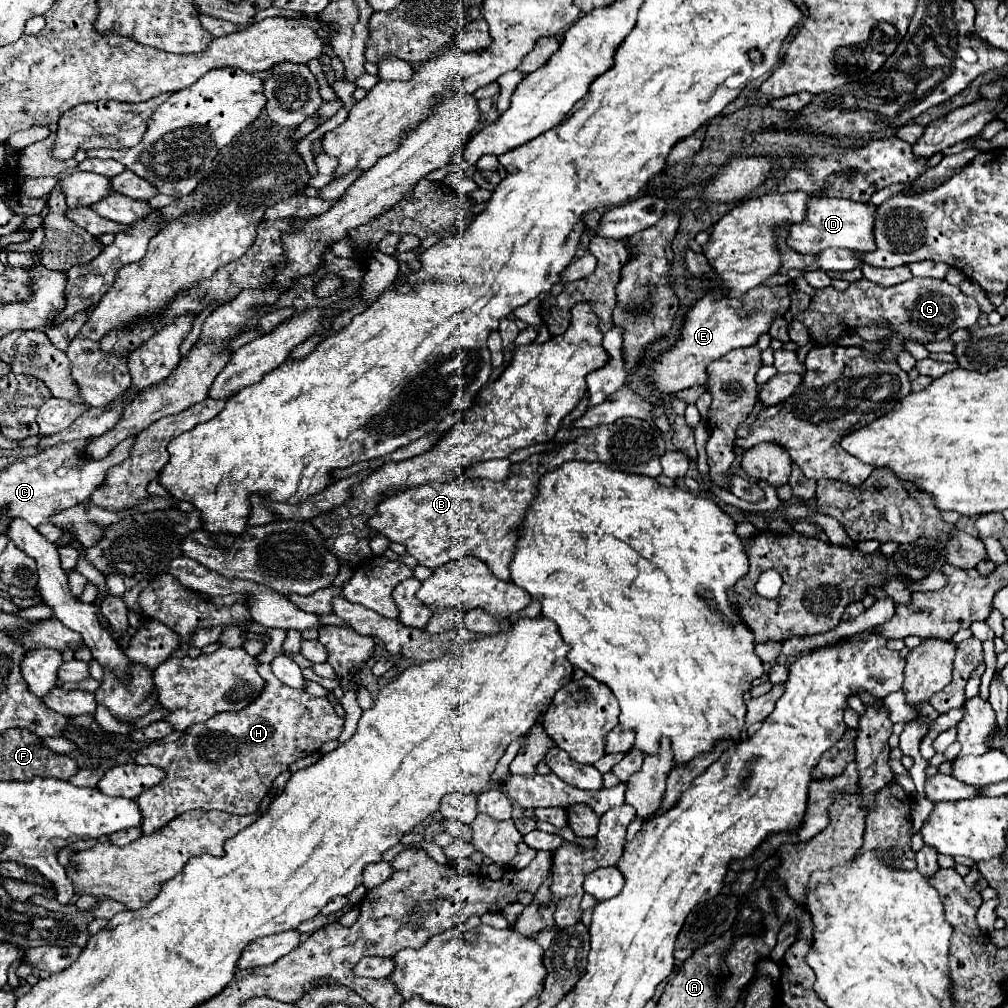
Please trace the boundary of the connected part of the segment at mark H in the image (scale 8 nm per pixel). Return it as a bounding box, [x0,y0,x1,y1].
[135,665,343,835]

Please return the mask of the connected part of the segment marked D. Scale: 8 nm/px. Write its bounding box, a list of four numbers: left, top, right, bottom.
[789,197,877,253]

